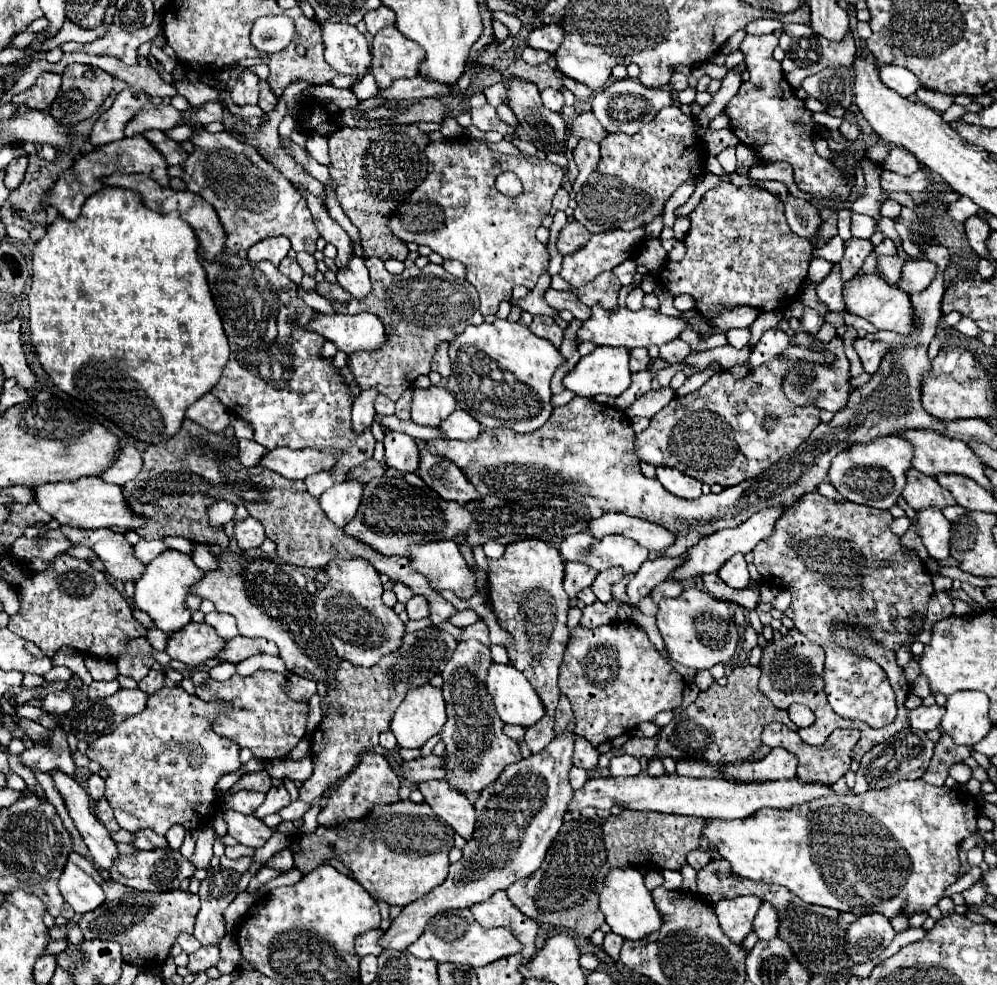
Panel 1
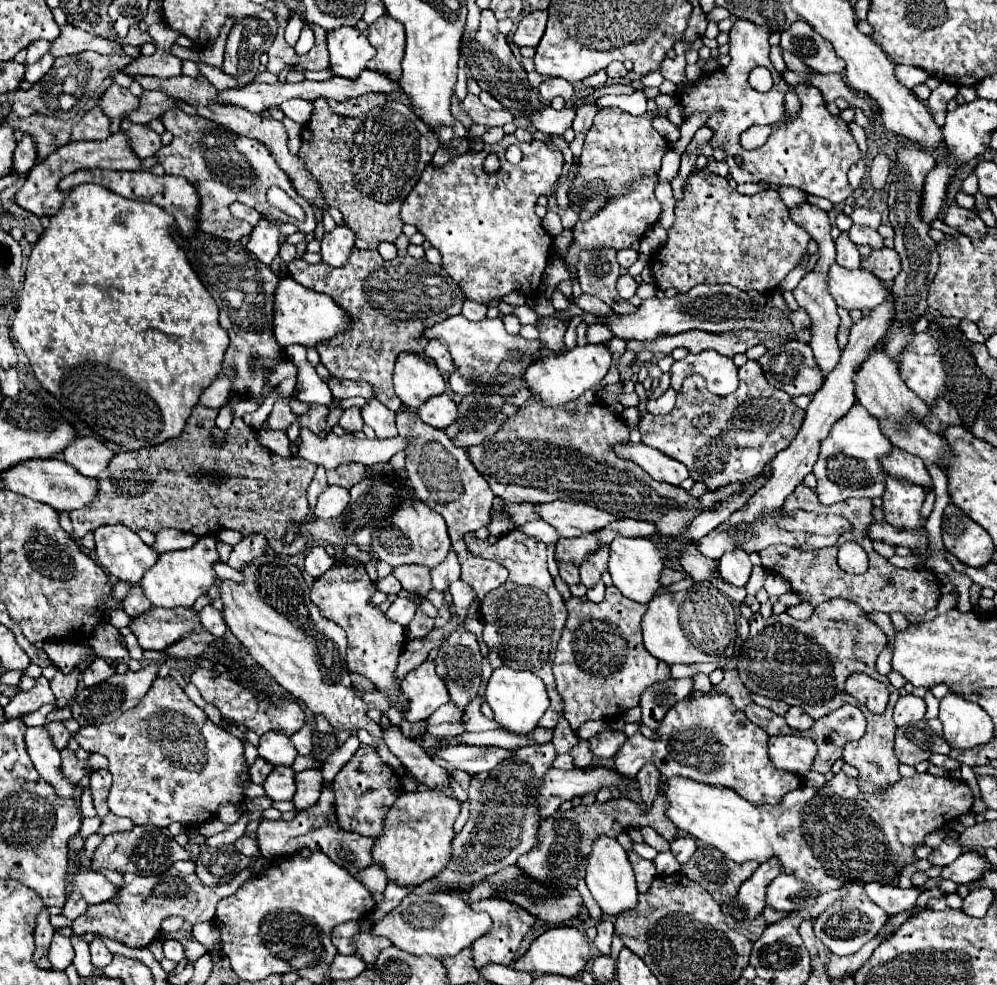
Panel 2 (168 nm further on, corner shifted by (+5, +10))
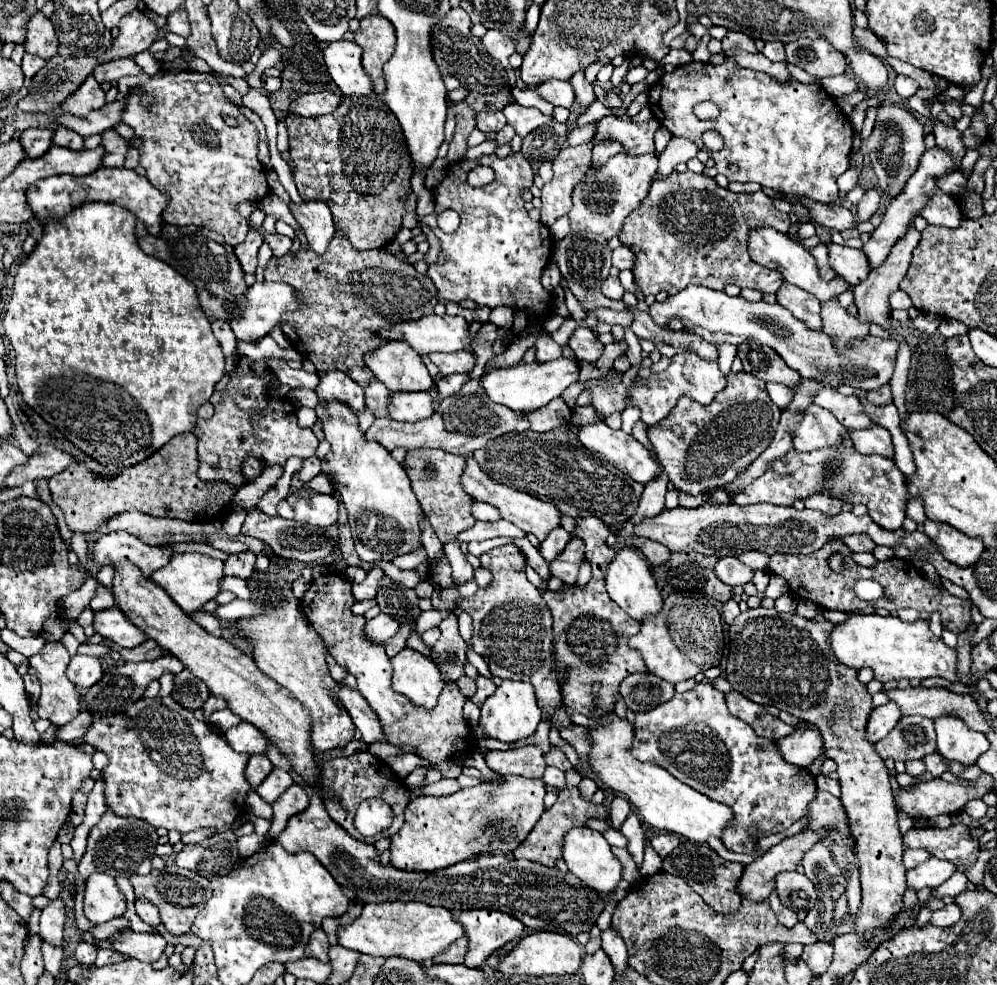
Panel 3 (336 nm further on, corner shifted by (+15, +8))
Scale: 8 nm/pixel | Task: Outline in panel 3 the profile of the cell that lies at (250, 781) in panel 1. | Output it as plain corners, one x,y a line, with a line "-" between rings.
250,756
246,766
246,780
252,788
256,788
272,770
272,762
266,756

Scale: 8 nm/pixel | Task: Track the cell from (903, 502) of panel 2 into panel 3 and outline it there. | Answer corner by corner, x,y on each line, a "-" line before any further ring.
848,442
848,450
816,450
816,452
794,452
772,464
772,470
766,470
752,486
746,486
732,502
736,504
758,504
772,502
782,506
792,506
796,498
806,498
814,492
838,494
852,504
864,504
868,508
868,516
886,530
902,528
906,518
906,502
908,502
908,482
906,476
896,468
894,460
880,458
876,454
864,456
852,448

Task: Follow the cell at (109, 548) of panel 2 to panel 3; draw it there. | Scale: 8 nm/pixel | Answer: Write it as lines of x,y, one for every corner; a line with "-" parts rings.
112,532
102,538
98,538
92,546
92,560
98,566
110,566
114,568
118,562
128,560
144,576
150,576
154,570
168,564
168,558
172,556
170,550
156,548
144,544
140,538
128,534
128,532

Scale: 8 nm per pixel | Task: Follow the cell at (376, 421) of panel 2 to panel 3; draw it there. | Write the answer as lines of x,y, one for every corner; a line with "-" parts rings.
328,372
320,374
320,386
316,388
316,394
322,400
338,400
352,408
354,414
362,414
366,410
364,402
364,390
352,382
344,372

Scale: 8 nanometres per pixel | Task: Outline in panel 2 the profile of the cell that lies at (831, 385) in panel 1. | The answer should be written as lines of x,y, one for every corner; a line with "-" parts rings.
786,342
768,348
758,358
758,364
764,370
766,380
792,398
802,394
812,396
824,382
824,376
814,362
812,348
804,342

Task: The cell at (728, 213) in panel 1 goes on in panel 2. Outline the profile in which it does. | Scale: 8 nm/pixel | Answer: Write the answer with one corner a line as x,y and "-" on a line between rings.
698,170
688,178
684,198
676,202
674,224
668,228
668,240
650,256
650,268
660,290
674,286
678,292
688,292
698,284
732,284
740,290
758,290
764,294
772,292
798,264
806,252
808,240
810,234
806,234
804,228
790,218
790,210
776,190
742,196
728,184
726,178
708,170

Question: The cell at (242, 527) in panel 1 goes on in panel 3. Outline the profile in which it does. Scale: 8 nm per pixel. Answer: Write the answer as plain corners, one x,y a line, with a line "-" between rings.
250,550
238,552
238,554
228,554
228,558
224,560
224,576
250,578
250,574
254,570
254,562
256,562
256,554

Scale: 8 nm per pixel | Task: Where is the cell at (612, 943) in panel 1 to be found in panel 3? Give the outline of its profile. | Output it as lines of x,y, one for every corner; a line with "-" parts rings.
592,926
592,930
590,930
590,940
588,940
588,944
584,946
584,950
586,950
586,954
592,954
592,952
600,950
600,928
598,928
598,926

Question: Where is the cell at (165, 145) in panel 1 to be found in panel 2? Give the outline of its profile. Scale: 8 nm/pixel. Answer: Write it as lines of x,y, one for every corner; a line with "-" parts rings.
124,120
120,124
120,130
126,132
126,136
130,140
130,148
134,154
138,154
140,160
154,156
154,152
158,148
162,148
160,136
154,130
150,130
146,124
132,124
130,120

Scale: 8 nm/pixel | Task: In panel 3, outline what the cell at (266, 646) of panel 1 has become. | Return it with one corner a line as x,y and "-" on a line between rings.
146,640
144,644
140,644
140,646
136,646
136,648
120,648
120,646
114,644
114,642
104,642
104,644
108,644
108,646
112,646
114,650
118,650
126,662
156,660
156,658
160,658
160,656
164,656
164,654
170,654
170,652
164,650
162,646
158,646
154,640

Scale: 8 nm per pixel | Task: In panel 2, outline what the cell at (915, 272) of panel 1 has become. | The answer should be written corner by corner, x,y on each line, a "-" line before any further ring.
880,248
880,250
872,250
870,256
862,256
860,266
868,272
872,272
876,278
880,278
882,282
894,280
900,272
900,256
896,254
896,250
890,248

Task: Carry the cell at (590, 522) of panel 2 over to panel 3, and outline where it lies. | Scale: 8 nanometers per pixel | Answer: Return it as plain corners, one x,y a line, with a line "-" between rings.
468,456
468,466
462,474
462,486
464,490
474,496
474,500
482,500
482,502
490,502
492,506
496,506
500,510
500,516
512,524
516,524
518,528
522,528
524,532
530,532
534,534
540,542
548,536
548,532
552,532
554,528
562,526
560,520
562,520
562,512
554,506
554,504
548,504
548,502
542,502
538,498
532,498
530,494
524,494
524,492
516,492
508,486
502,486
498,482
494,482
492,478
488,478
488,474
484,474
480,470
480,466
474,462
472,456

